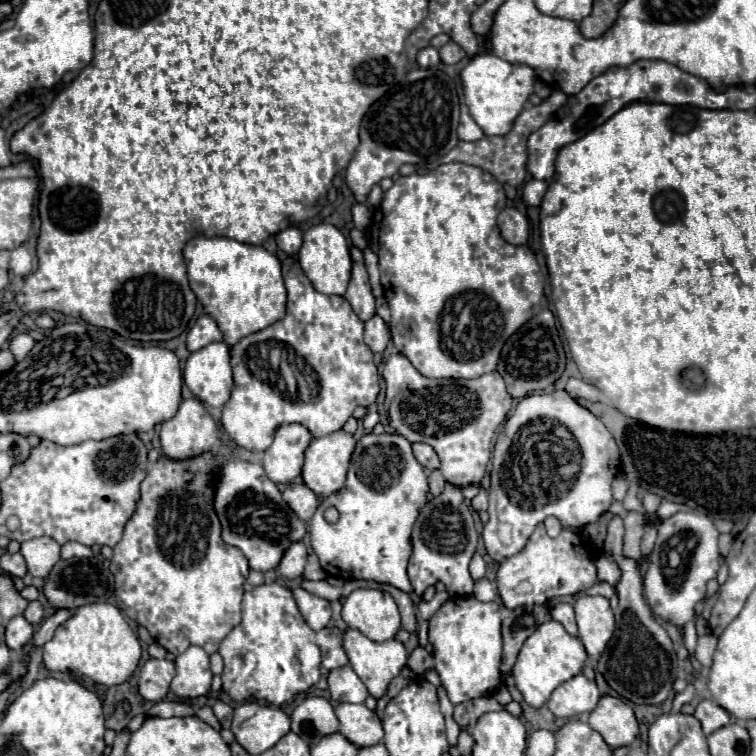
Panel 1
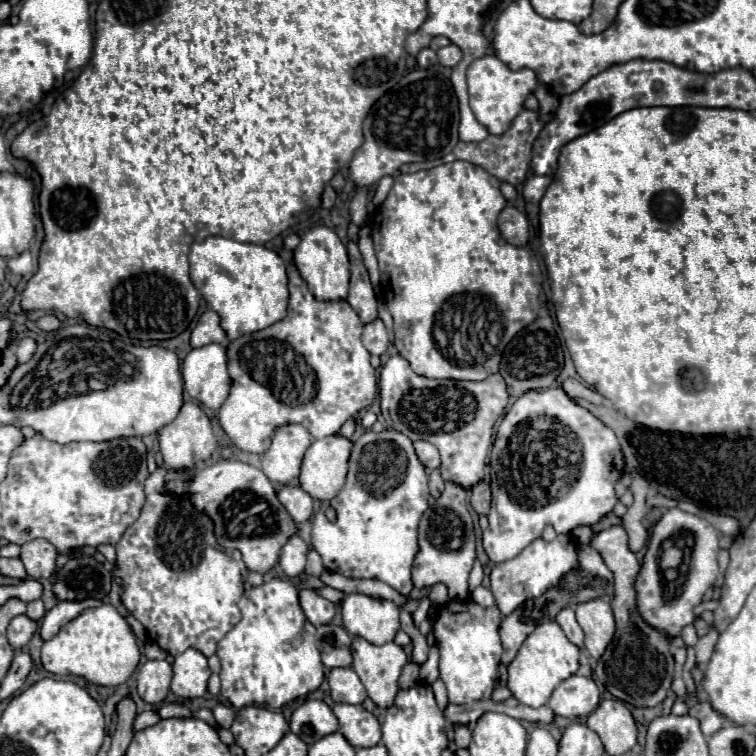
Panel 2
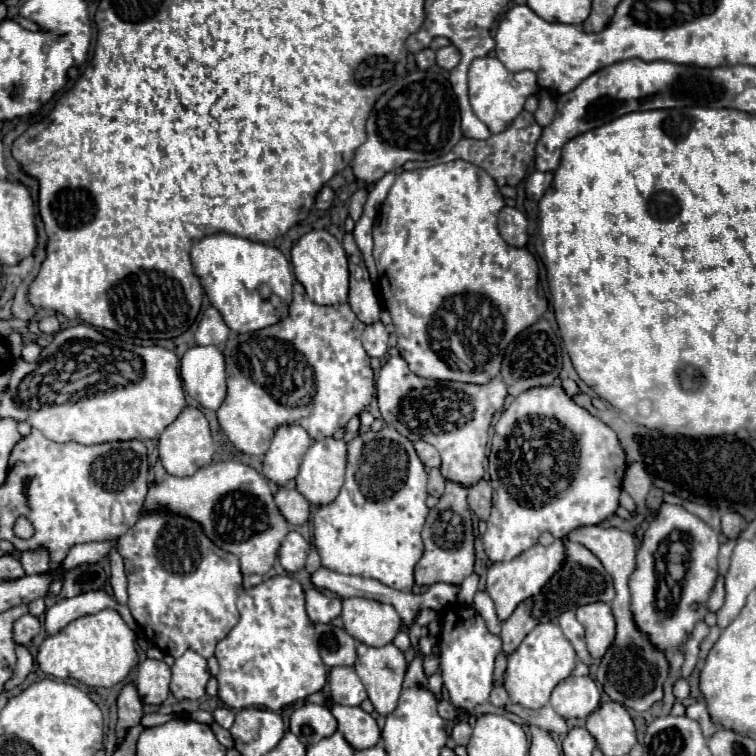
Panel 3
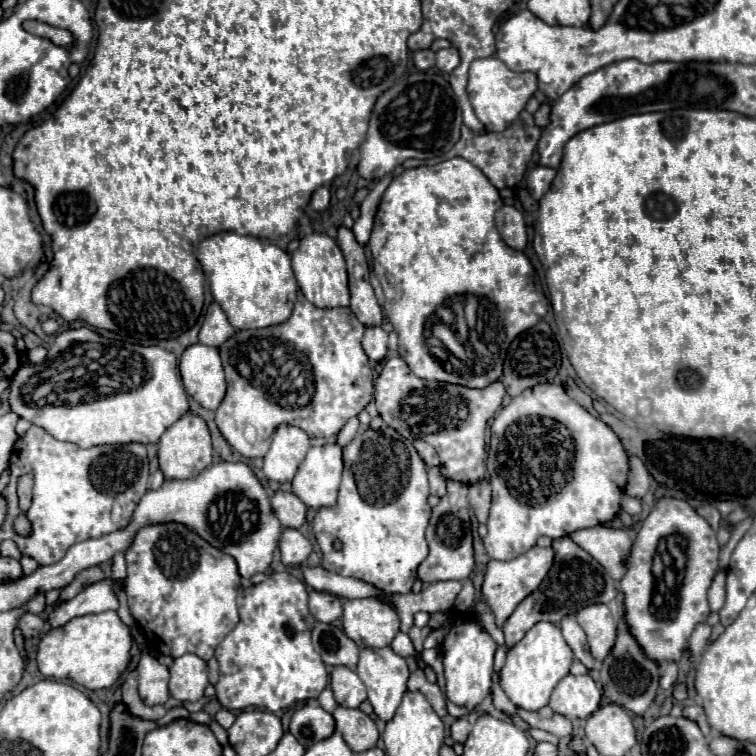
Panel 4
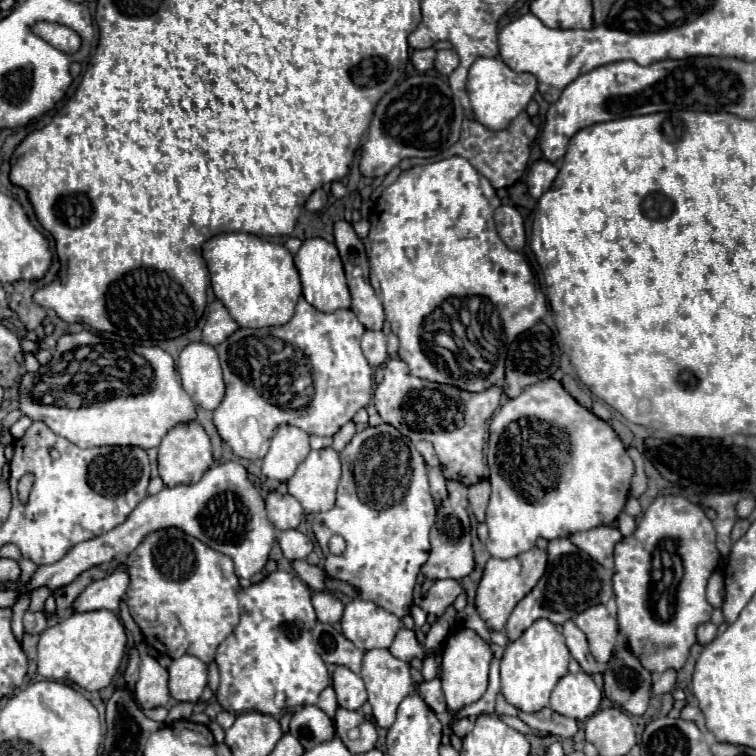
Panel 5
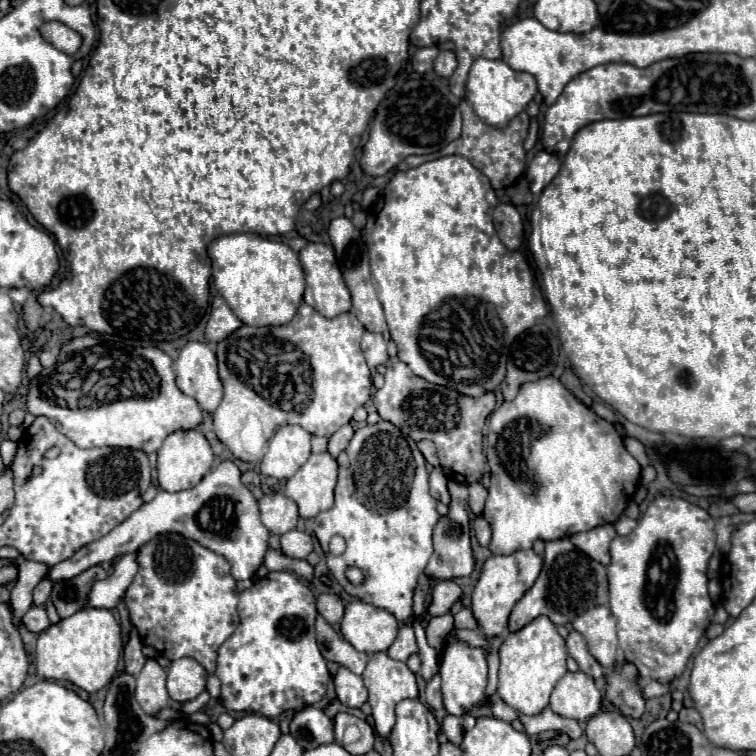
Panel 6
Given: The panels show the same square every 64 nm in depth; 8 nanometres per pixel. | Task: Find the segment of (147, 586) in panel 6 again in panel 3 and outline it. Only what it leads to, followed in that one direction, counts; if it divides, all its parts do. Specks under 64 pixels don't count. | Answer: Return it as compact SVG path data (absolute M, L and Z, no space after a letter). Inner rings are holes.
M164 512L140 516L140 520L124 536L120 536L118 552L124 558L128 576L128 608L144 634L164 654L174 658L182 656L186 650L194 650L200 652L200 656L210 658L216 644L238 624L236 598L242 588L238 558L216 548L196 522Z

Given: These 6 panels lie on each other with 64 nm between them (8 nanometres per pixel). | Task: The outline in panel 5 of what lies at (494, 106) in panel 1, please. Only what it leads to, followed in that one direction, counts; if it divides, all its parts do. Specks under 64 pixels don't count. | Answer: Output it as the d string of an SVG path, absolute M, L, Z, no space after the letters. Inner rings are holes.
M480 58L472 64L466 84L474 118L490 130L504 130L522 110L536 92L536 78L532 74L512 72L500 58Z

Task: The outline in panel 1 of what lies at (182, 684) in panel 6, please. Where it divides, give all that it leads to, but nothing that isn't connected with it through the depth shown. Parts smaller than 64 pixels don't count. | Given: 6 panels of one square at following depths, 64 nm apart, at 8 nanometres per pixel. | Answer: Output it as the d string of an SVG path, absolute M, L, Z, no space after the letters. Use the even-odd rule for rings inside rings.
M190 646L184 654L176 656L176 676L172 680L172 692L178 698L198 698L210 690L212 672L208 654L200 646Z

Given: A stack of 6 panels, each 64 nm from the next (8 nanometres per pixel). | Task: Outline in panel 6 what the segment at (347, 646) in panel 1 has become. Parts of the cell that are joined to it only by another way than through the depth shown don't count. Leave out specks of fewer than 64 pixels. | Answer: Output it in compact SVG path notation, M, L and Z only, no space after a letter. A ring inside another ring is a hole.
M376 652L370 656L370 662L362 674L364 684L368 688L368 702L372 706L372 718L374 718L374 730L376 734L380 734L382 738L388 738L388 734L394 728L394 706L400 700L406 698L418 698L418 684L416 684L416 676L414 672L408 670L408 666L404 662L392 660L386 652Z

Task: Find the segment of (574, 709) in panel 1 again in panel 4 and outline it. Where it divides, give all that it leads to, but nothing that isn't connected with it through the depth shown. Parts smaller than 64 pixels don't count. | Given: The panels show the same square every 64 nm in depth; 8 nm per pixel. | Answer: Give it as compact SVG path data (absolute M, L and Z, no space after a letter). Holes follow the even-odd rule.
M590 674L564 676L550 696L550 708L570 720L588 718L600 708L600 690Z

